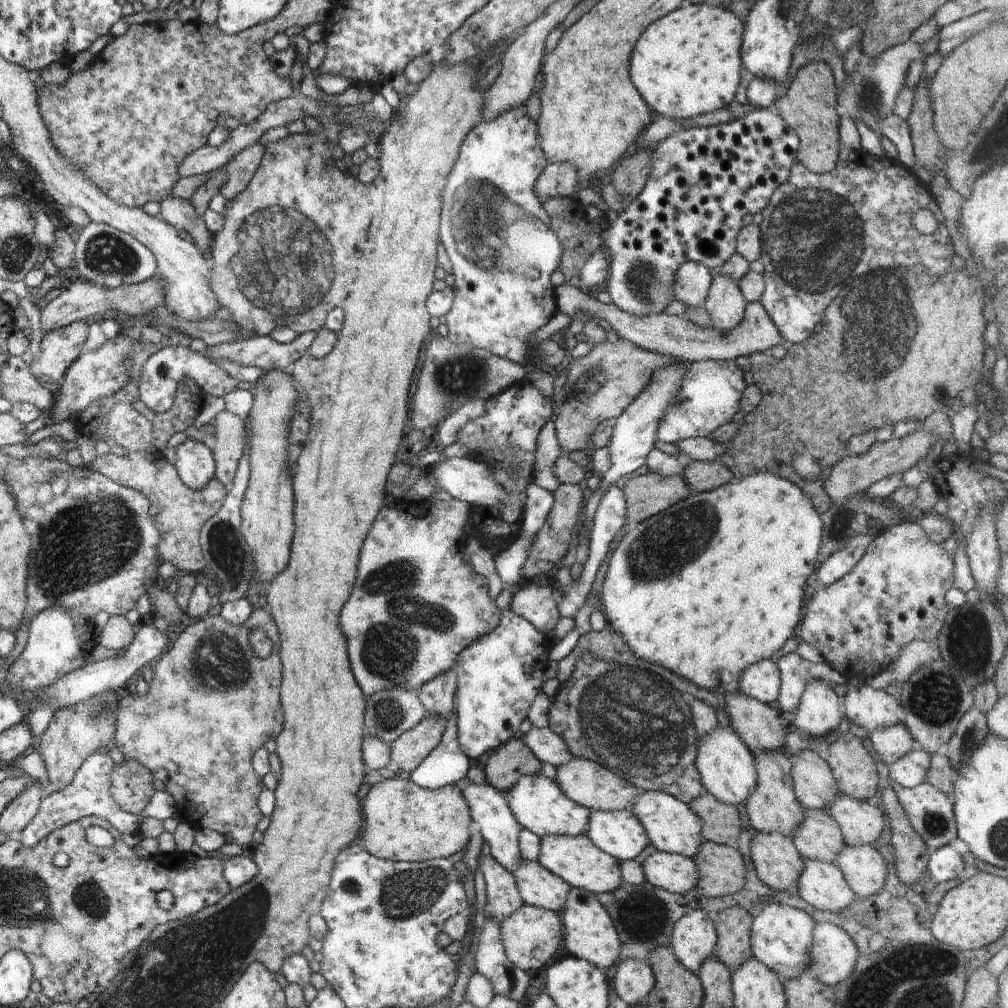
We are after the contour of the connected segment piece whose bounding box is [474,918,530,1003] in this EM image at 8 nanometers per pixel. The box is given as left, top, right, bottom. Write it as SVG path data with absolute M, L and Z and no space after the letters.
M494 918L485 919L474 960L476 971L490 980L494 996L506 996L517 1003L523 999L530 977L508 960L500 936L500 925Z

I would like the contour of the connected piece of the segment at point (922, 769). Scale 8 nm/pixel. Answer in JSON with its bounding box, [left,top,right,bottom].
[889,750,930,788]

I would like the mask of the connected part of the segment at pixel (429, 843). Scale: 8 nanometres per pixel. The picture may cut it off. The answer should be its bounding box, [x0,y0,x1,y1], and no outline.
[357,779,470,863]

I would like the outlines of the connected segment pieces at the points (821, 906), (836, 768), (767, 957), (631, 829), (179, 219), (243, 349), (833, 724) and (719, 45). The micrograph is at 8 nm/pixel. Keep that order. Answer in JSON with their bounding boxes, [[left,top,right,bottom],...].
[[795,859,856,912],[827,733,878,801],[750,898,816,984],[586,810,652,862],[159,195,214,252],[204,331,317,371],[793,679,844,738],[629,3,744,120]]

